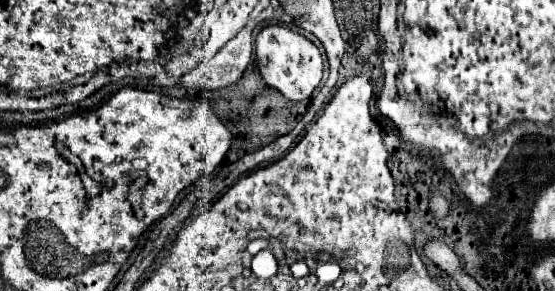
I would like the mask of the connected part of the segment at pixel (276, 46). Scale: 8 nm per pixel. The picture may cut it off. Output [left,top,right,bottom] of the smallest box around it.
[256,24,322,100]

